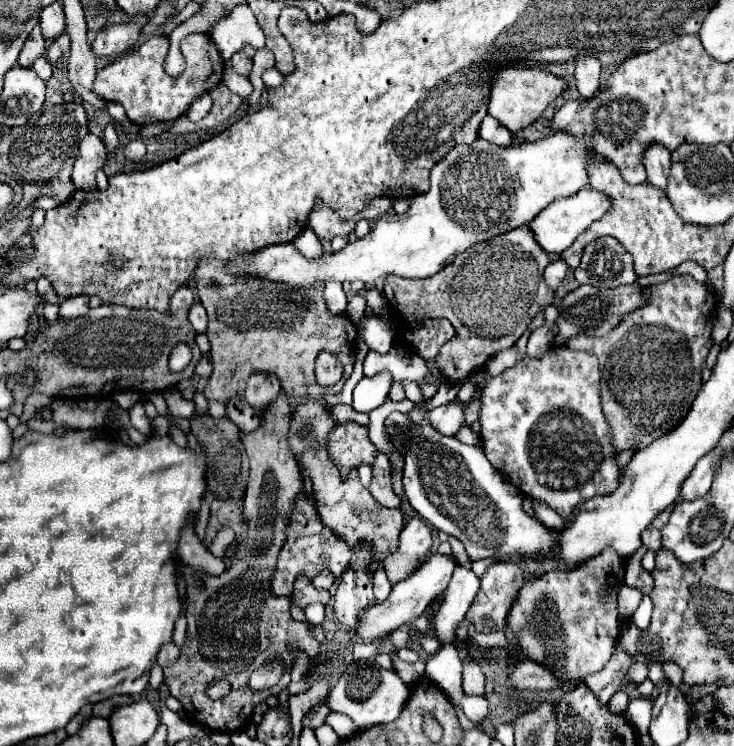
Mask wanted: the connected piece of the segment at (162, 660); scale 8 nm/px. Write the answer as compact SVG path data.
M165 643L165 645L161 647L159 655L157 655L157 663L159 663L159 667L161 667L161 669L169 667L169 665L179 657L179 651L181 651L181 649L179 649L175 643Z

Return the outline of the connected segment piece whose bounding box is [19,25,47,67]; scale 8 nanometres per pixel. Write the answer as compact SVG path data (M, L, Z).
M37 25L37 27L29 33L29 39L25 41L25 45L23 45L23 49L21 49L19 65L21 65L21 67L31 67L31 65L35 63L35 59L43 57L45 47L47 47L47 41L45 41L45 37L41 35L41 27Z

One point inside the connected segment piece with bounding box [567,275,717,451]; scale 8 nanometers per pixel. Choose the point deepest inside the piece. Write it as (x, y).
(651, 363)

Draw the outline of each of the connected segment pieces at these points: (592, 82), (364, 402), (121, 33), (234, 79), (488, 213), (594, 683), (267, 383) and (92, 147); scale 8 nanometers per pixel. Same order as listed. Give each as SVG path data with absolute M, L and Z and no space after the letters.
M579 55L579 59L575 59L575 81L581 97L593 97L595 91L599 91L599 73L601 63L593 55Z
M381 371L373 377L363 377L353 391L353 409L357 413L371 413L385 403L393 377L389 371Z
M139 15L139 19L131 19L125 25L105 27L103 31L97 33L95 41L91 43L91 51L95 53L97 59L111 59L115 55L125 53L137 43L145 23L145 15Z
M227 69L227 71L225 71L223 83L225 83L233 93L237 93L239 97L249 97L251 91L253 91L253 85L249 83L249 79L243 77L243 75L239 75L239 73L235 73L233 69Z
M557 133L553 137L545 137L535 143L523 143L521 147L499 147L479 137L471 145L457 145L455 149L449 151L449 155L441 163L433 167L429 193L415 195L407 213L403 215L391 213L391 215L379 217L379 221L373 225L367 237L349 243L343 251L327 253L325 257L317 261L309 261L303 255L299 255L293 243L281 243L281 245L265 247L257 253L231 261L229 271L233 275L259 275L273 281L285 281L293 289L309 287L315 283L315 279L319 281L337 279L341 283L361 279L365 283L373 283L379 277L385 277L391 273L399 277L425 279L435 275L445 265L453 263L453 259L465 249L469 249L473 243L505 233L509 229L527 225L543 207L547 207L555 199L575 195L579 189L583 189L589 183L587 165L591 163L591 159L603 159L603 157L599 157L583 139L577 139L565 133Z
M617 645L615 651L613 651L613 657L605 665L605 669L599 671L599 673L595 673L595 675L589 675L585 679L585 685L595 693L595 697L599 699L599 703L607 705L609 699L613 697L613 693L619 691L621 681L625 679L627 669L631 667L631 663L633 663L631 657Z
M253 373L247 379L247 389L245 389L245 399L249 401L251 407L261 415L261 411L277 399L281 393L281 383L275 379L275 375L263 375L263 373Z
M87 133L79 143L79 151L75 155L75 167L71 173L71 181L77 189L91 191L96 189L96 173L107 161L107 149L101 137Z

